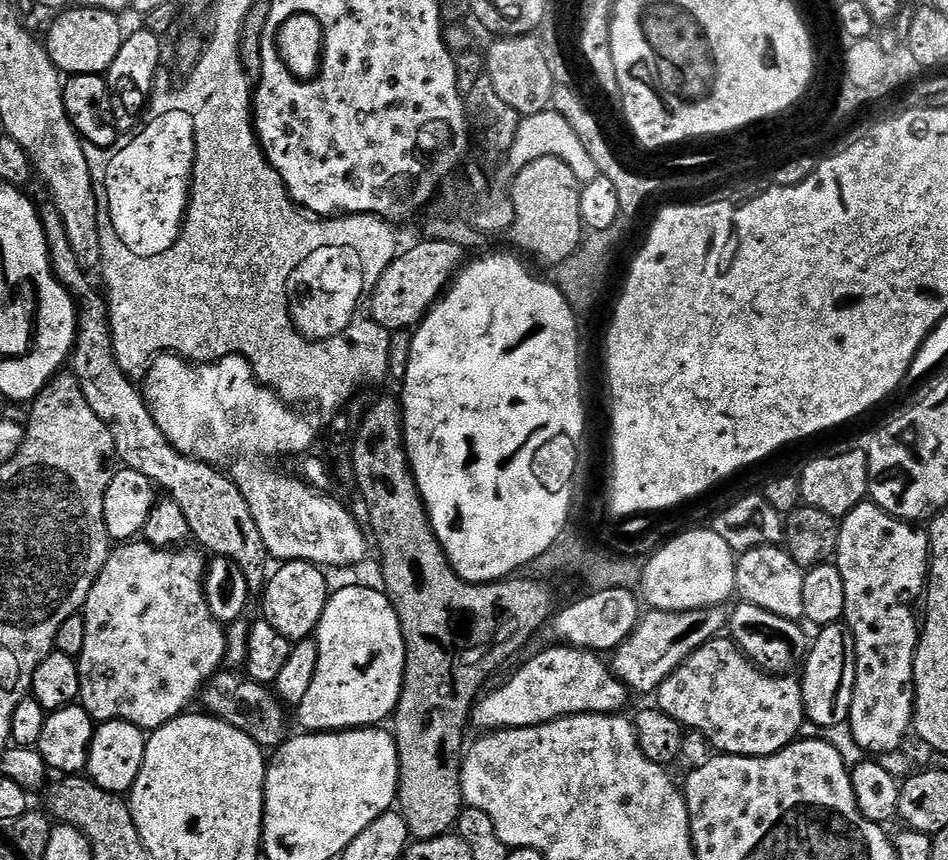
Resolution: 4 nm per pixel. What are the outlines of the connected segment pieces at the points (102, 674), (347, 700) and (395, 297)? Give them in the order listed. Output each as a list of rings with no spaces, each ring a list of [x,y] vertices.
[[[124,542],[111,549],[110,555],[103,561],[102,567],[92,583],[88,601],[84,603],[82,613],[85,620],[85,645],[82,646],[78,657],[80,666],[80,698],[79,703],[92,716],[93,721],[104,723],[110,720],[125,720],[134,726],[145,730],[155,730],[166,722],[181,715],[184,708],[192,699],[203,693],[204,685],[221,671],[224,655],[227,654],[230,636],[224,633],[225,625],[214,618],[206,598],[204,597],[204,574],[206,560],[199,556],[201,553],[182,552],[171,548],[156,548],[147,542]]]
[[[379,587],[376,588],[340,588],[329,595],[326,610],[314,633],[318,646],[314,682],[310,682],[310,690],[306,690],[306,698],[302,698],[298,706],[300,728],[309,733],[380,726],[385,723],[384,719],[387,721],[396,711],[404,685],[406,646],[396,608],[387,595]]]
[[[430,239],[420,240],[406,252],[401,251],[390,261],[371,293],[369,317],[392,334],[415,329],[432,305],[461,271],[466,250],[461,244]]]

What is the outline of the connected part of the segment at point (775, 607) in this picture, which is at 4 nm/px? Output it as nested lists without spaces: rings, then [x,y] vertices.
[[[771,542],[750,548],[739,553],[736,562],[736,592],[747,603],[770,614],[780,615],[786,620],[799,621],[805,615],[803,602],[803,580],[805,569],[792,560],[792,556],[783,547],[775,548]]]

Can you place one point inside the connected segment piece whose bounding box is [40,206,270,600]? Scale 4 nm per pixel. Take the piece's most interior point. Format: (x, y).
(216, 512)

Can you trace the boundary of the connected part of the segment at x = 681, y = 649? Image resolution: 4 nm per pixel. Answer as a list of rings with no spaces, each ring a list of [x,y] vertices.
[[[717,606],[699,608],[689,612],[649,611],[636,625],[636,629],[611,653],[612,672],[616,675],[617,680],[621,680],[633,693],[655,693],[656,689],[660,687],[660,683],[676,667],[690,659],[693,653],[706,642],[717,639],[723,633],[720,631],[726,628],[724,610],[723,607]]]

